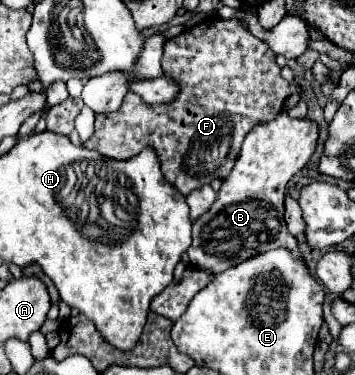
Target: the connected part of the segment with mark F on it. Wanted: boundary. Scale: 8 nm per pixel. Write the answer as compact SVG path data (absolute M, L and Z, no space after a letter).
M213 16L209 20L201 20L201 24L195 24L183 34L169 38L163 52L163 70L181 84L177 100L171 104L149 106L137 94L127 92L123 106L117 112L97 116L95 134L85 142L85 148L97 150L103 156L115 160L129 160L143 148L153 148L167 182L171 182L173 188L183 196L213 180L225 180L241 152L241 144L249 130L259 122L273 120L291 94L303 94L303 88L297 82L287 82L281 76L275 54L263 40L255 38L239 18L223 20L219 16Z

